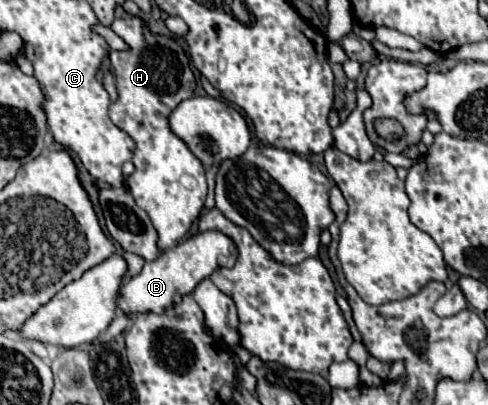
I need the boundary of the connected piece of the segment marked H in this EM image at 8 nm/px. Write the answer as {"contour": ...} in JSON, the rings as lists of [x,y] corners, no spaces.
{"contour":[[[141,17],[115,19],[111,29],[127,43],[125,51],[109,51],[117,87],[117,101],[109,105],[109,117],[135,141],[131,157],[135,171],[125,185],[157,229],[159,249],[171,249],[189,233],[207,195],[205,167],[169,127],[169,113],[193,95],[195,75],[185,49],[169,35],[151,33]]]}

